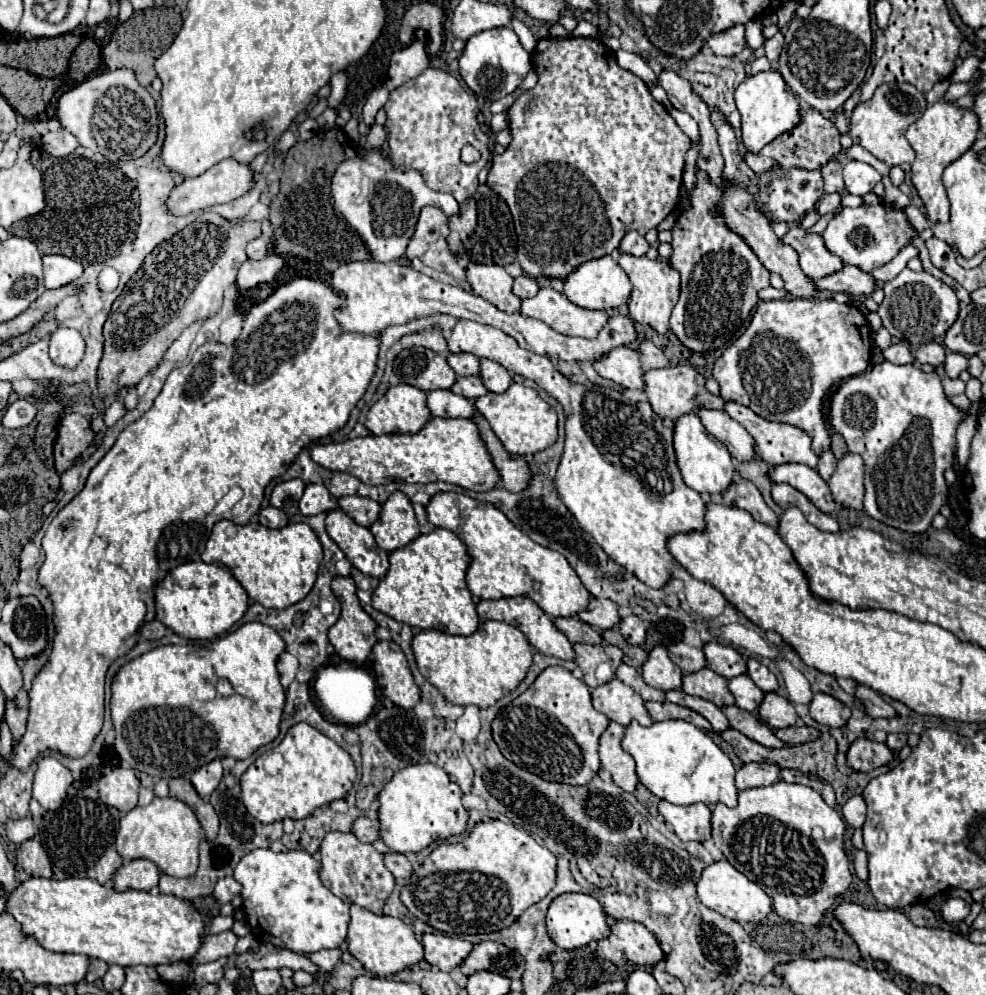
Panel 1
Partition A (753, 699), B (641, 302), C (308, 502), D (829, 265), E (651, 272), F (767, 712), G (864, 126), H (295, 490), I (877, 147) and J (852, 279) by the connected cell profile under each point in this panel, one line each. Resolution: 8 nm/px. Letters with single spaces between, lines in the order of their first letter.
A
B E
C
D
F
G I
H
J

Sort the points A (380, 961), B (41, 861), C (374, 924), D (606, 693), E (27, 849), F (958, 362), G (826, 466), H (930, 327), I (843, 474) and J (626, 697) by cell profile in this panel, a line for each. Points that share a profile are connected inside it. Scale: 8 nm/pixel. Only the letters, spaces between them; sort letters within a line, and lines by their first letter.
A C
B E
D J
F
G
H
I

